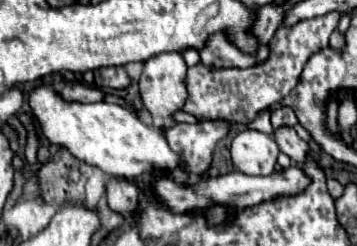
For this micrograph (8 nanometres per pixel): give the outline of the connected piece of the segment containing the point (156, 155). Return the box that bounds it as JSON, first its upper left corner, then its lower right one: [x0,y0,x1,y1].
[28,85,188,181]

